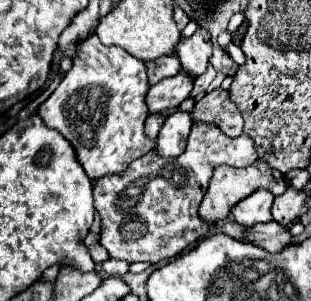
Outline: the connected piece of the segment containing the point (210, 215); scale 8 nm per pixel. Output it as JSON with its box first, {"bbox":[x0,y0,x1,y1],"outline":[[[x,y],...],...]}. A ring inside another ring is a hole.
{"bbox":[198,161,286,223],"outline":[[[256,161],[252,163],[250,167],[244,167],[244,169],[236,169],[236,167],[230,167],[230,165],[218,165],[214,169],[214,175],[212,175],[212,181],[210,181],[210,187],[200,203],[200,211],[198,215],[202,215],[202,219],[206,223],[216,223],[216,221],[222,221],[230,215],[232,207],[242,201],[244,197],[248,197],[250,193],[254,193],[256,189],[268,189],[270,193],[274,195],[280,195],[286,191],[286,177],[280,173],[280,171],[274,171],[268,163],[264,161]]]}

